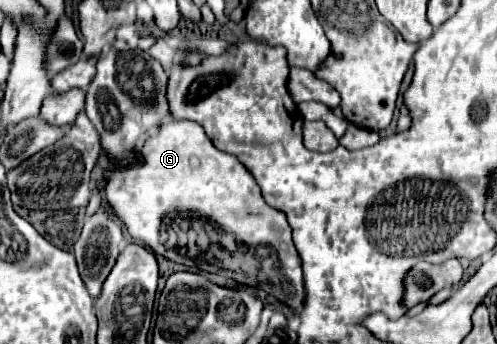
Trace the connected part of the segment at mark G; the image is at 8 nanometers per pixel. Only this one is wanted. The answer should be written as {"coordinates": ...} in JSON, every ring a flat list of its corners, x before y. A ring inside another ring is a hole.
{"coordinates":[[174,120,162,124,158,134,144,142,140,162,122,170,110,166,104,180,104,196,114,216,126,224,128,234,136,242,178,262,178,254,162,246,162,222,166,214,202,214,202,218,210,218,218,230,226,230,226,246,220,242,216,246,216,250,224,254,224,260,218,262,218,274,248,286,260,284,268,294,286,302,290,308,302,308,302,268,286,214,264,202,250,170,236,156,218,150,196,122]]}

